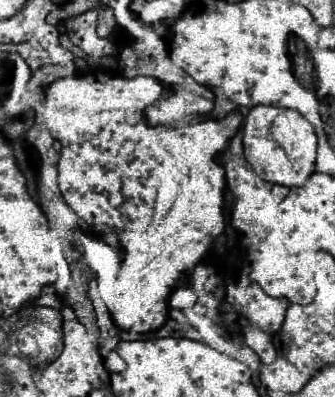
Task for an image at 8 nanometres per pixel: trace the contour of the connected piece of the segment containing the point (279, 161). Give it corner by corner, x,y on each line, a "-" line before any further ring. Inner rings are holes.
254,105
244,121
244,159
248,167
268,183
284,187
302,185
314,169
318,139
314,127
298,111
278,105

